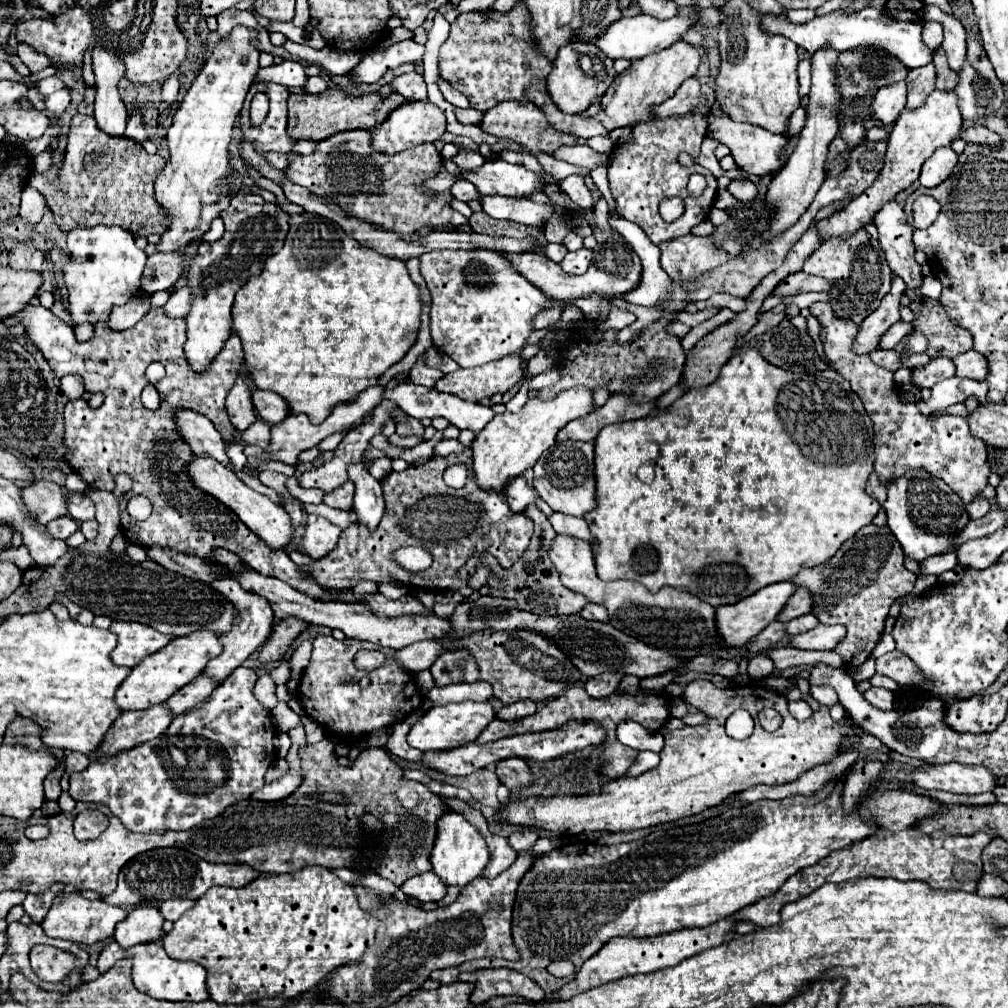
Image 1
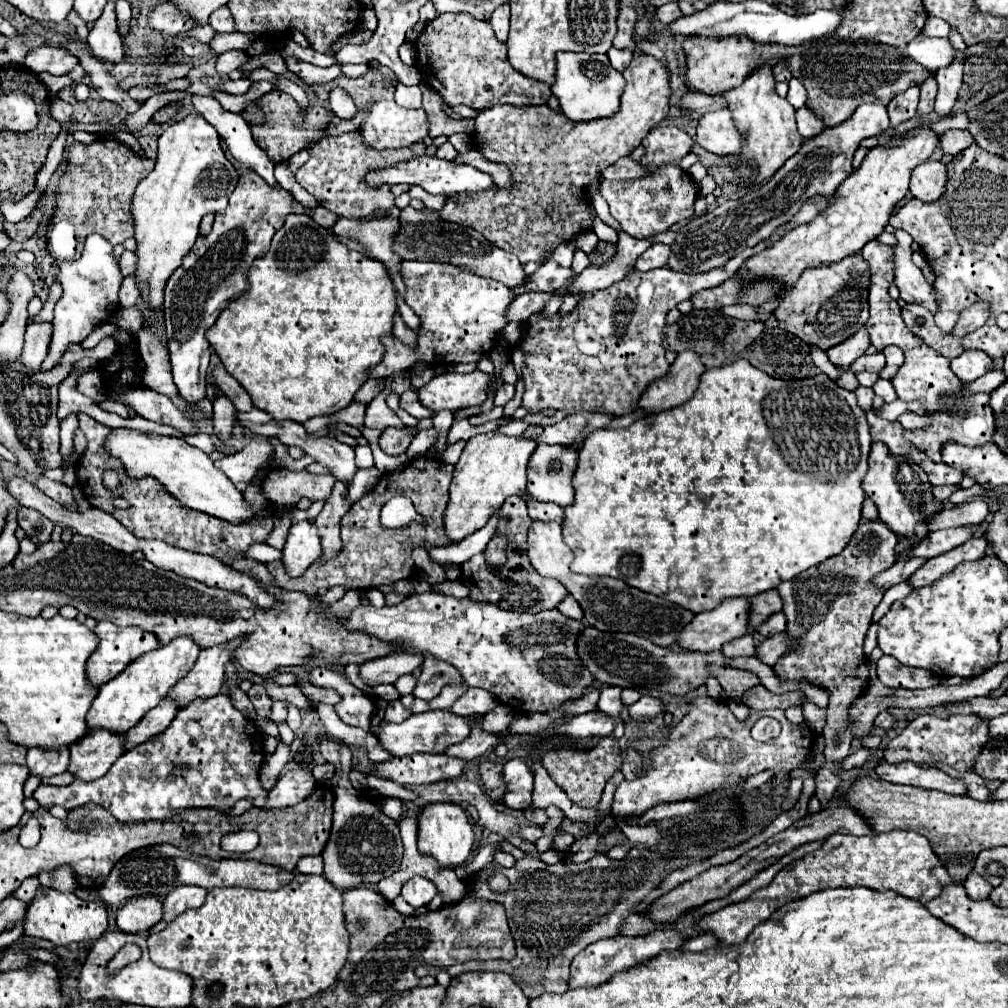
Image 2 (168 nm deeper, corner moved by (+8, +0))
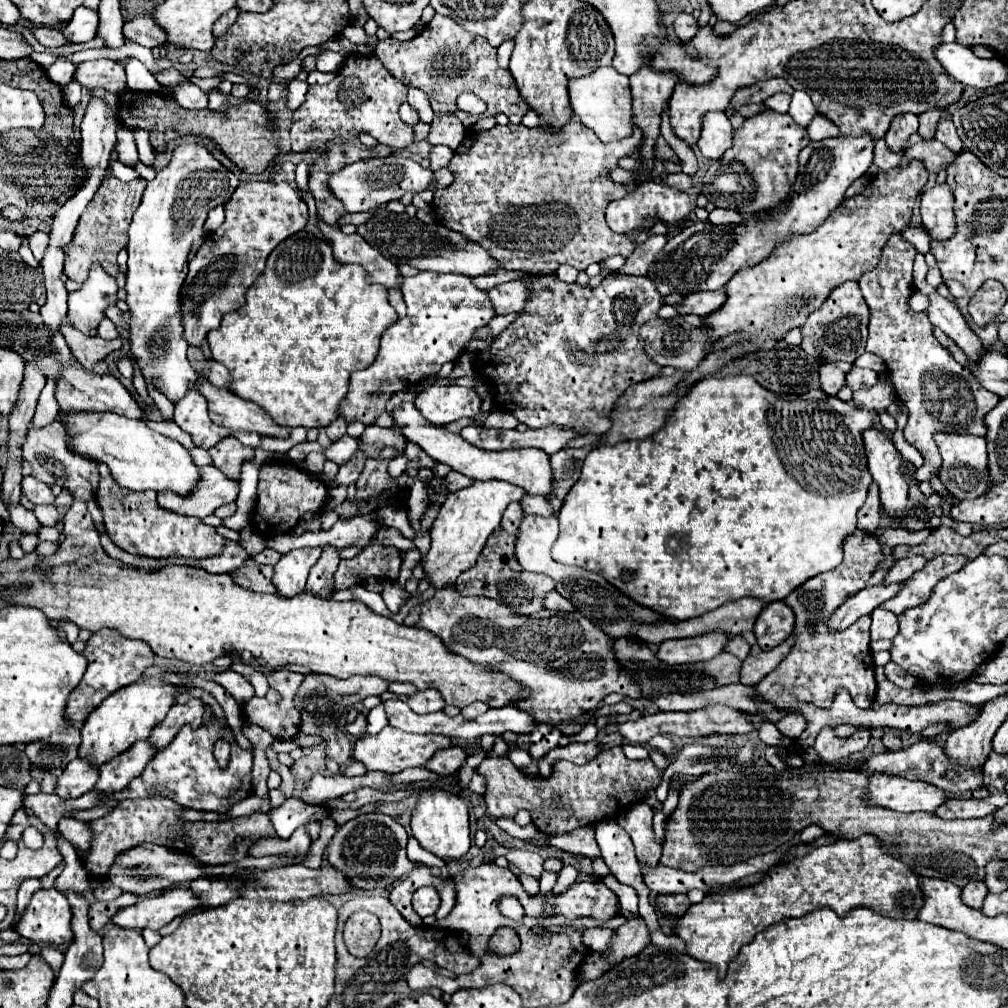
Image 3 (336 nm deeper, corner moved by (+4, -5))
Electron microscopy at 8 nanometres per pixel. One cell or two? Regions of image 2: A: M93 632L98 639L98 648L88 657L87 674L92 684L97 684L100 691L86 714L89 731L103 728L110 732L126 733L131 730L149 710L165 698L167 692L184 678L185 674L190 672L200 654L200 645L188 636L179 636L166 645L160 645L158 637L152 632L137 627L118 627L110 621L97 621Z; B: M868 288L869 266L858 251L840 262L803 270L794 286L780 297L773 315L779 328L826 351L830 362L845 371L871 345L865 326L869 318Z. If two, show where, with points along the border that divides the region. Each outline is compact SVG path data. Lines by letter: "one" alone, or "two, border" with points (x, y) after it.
A: two, border (161, 645), (139, 655), (114, 677), (98, 686)
B: two, border (864, 325), (850, 337), (824, 350)

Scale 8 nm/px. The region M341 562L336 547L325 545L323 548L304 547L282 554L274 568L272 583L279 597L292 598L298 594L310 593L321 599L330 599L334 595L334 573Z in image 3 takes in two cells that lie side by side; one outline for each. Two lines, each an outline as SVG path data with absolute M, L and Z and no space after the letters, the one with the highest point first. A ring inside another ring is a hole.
M325 545L322 553L312 566L305 586L305 593L315 595L321 599L330 599L334 595L334 573L341 562L336 547Z
M304 547L282 554L274 568L272 583L279 597L292 598L305 593L305 586L312 566L318 561L323 548Z

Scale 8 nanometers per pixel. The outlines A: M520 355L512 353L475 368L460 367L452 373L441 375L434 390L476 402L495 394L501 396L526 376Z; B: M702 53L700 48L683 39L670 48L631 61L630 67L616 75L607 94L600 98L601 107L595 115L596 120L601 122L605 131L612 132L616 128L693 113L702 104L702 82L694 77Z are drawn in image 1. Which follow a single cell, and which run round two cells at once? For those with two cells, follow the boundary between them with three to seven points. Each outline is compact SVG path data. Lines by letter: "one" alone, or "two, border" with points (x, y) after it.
A: one
B: two, border (693, 77), (689, 77), (671, 97), (655, 108), (655, 118)

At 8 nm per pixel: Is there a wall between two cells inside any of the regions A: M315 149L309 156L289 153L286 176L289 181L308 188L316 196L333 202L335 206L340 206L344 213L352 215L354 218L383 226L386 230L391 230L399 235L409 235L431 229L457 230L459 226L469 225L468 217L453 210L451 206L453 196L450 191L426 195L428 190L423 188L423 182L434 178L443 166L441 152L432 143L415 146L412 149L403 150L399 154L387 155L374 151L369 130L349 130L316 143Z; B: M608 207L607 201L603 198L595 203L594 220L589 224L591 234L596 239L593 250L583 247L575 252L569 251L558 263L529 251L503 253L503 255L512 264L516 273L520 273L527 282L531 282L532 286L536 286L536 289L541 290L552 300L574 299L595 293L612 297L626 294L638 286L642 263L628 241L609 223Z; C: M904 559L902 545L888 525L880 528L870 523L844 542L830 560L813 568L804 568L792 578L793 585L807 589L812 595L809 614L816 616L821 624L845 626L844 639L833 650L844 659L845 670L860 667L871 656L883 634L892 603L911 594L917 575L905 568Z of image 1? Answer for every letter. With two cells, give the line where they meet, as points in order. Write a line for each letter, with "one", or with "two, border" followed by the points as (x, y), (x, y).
A: one
B: two, border (593, 250), (589, 265), (581, 274), (566, 273), (557, 265), (558, 263)
C: one

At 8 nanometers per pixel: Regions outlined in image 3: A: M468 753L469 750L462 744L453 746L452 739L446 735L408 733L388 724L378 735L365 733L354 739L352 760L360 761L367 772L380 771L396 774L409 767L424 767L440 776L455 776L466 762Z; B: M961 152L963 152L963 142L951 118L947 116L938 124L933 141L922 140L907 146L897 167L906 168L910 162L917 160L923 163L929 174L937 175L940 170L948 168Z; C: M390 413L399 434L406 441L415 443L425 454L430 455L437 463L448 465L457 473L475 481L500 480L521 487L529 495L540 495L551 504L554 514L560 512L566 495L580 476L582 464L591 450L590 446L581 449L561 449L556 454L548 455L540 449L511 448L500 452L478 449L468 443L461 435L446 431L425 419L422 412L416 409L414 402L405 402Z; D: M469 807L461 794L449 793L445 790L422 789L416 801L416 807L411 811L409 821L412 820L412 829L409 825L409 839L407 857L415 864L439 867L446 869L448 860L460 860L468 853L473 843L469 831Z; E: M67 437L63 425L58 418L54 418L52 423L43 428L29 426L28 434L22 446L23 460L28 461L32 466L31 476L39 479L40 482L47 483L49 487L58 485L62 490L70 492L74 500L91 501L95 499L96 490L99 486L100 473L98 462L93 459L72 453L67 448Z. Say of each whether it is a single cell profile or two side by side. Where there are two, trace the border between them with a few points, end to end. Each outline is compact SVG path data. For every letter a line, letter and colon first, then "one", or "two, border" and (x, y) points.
A: two, border (452, 746), (439, 748), (420, 766)
B: two, border (935, 139), (942, 142), (956, 154)
C: two, border (549, 455), (553, 492), (545, 497)
D: two, border (410, 835), (426, 850), (446, 861)
E: one

